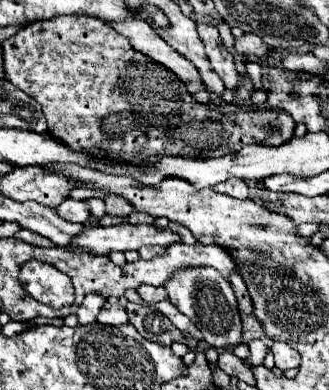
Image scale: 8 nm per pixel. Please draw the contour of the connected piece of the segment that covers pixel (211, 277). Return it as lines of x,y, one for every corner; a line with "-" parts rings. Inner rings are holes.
185,267
177,269
163,285
169,293
169,301
187,315
195,327
203,333
207,345
215,349
229,349
241,343
241,317
237,309
237,301
229,281
217,271
209,267

